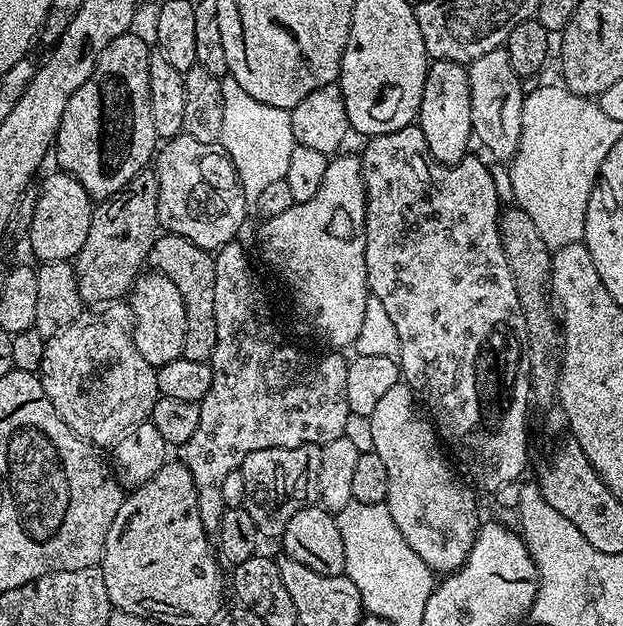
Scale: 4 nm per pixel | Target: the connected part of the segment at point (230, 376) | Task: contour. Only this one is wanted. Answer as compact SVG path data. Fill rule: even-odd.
M233 241L225 244L219 251L215 252L214 258L214 321L216 322L216 348L210 360L212 364L212 380L210 381L210 393L206 393L206 397L201 399L200 412L198 413L198 429L194 429L194 437L190 437L190 441L186 441L178 448L179 462L184 464L186 469L190 469L190 473L194 477L194 485L198 493L198 513L202 517L202 525L204 530L214 533L218 529L218 525L222 521L222 513L226 509L222 501L222 484L226 482L226 473L237 470L242 465L242 461L246 457L250 457L250 453L254 453L258 449L270 449L271 447L297 447L303 443L314 443L323 445L335 438L342 438L349 430L348 419L350 420L350 412L348 402L346 401L346 373L348 372L349 360L343 359L343 354L337 353L335 350L328 349L325 355L311 355L308 351L303 351L300 347L295 347L292 343L284 340L284 335L280 332L278 324L272 320L272 307L268 304L268 295L264 292L262 284L256 280L256 275L252 272L252 267L248 264L248 255L244 252L244 247L240 241Z

